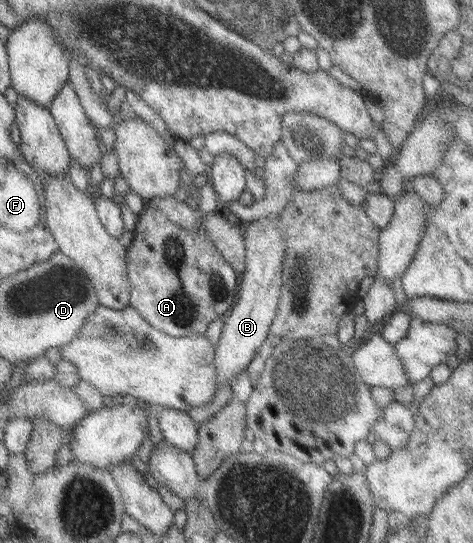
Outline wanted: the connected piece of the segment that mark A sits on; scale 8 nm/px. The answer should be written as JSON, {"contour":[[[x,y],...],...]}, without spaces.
{"contour":[[[210,181],[201,190],[201,209],[198,210],[200,229],[187,230],[173,224],[160,210],[146,207],[138,215],[133,231],[133,239],[126,248],[127,276],[130,284],[129,307],[135,310],[159,332],[167,336],[199,336],[207,332],[207,326],[215,318],[224,318],[237,300],[238,275],[217,250],[215,243],[205,232],[201,213],[207,213],[220,208],[220,202]]]}

